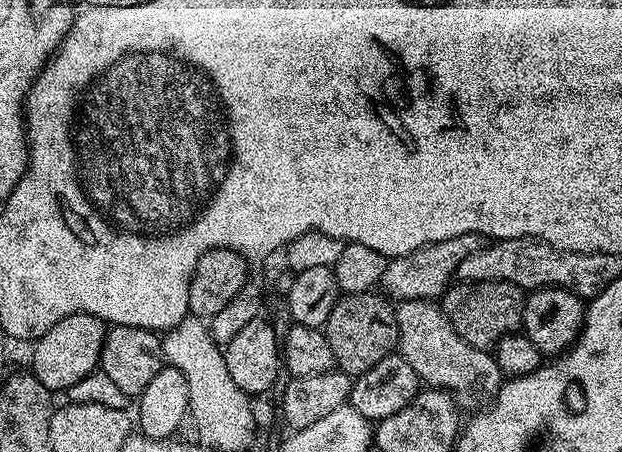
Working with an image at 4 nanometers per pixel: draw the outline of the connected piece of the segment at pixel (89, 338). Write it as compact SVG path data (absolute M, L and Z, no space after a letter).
M80 312L61 319L32 345L30 372L52 392L65 392L68 388L96 371L100 363L102 342L105 340L107 326L104 321Z

